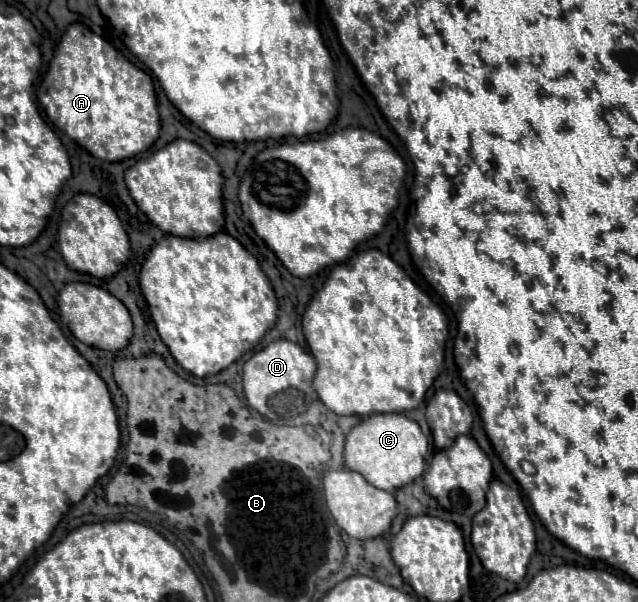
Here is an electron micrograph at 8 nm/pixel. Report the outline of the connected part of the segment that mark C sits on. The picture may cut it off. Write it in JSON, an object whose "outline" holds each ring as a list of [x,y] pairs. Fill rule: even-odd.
{"outline":[[[373,413],[363,417],[345,439],[345,467],[359,471],[371,485],[395,491],[415,477],[419,477],[425,469],[425,455],[429,451],[429,441],[423,435],[417,421],[409,419],[403,413]]]}

